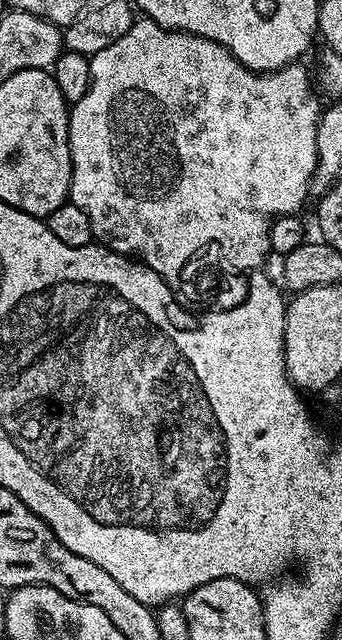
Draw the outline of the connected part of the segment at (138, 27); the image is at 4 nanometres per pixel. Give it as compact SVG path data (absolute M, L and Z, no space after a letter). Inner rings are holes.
M139 17L123 37L118 37L111 45L101 49L91 60L91 84L89 93L81 97L69 111L69 149L71 150L71 193L70 202L82 209L91 222L91 234L102 246L111 248L119 255L126 255L143 266L153 269L162 279L175 275L175 267L207 239L219 239L227 243L231 259L243 263L248 273L262 268L267 255L272 254L269 245L271 220L279 215L293 215L302 212L303 202L309 199L309 188L313 169L317 165L317 129L321 106L307 71L298 62L289 63L280 71L260 73L250 71L227 47L217 41L190 35L184 31L170 31L152 19Z

